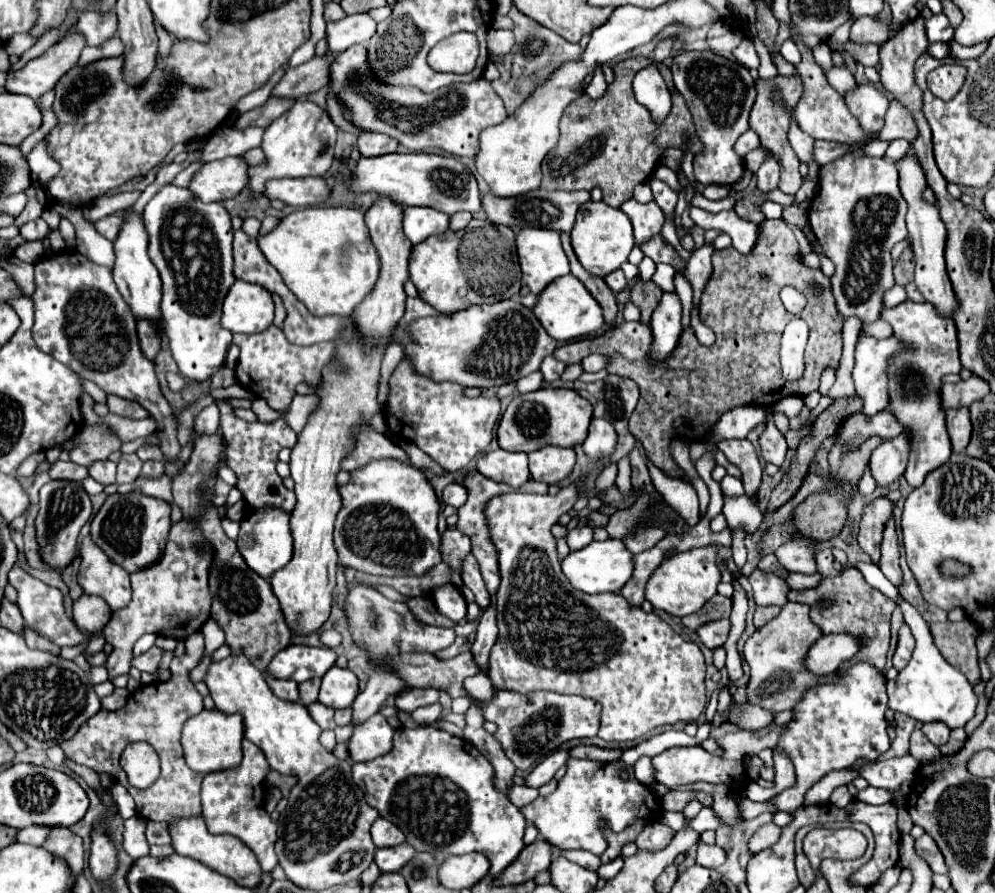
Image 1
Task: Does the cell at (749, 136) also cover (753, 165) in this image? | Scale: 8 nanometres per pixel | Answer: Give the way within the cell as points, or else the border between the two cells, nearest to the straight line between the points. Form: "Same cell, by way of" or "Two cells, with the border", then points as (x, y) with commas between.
Two cells, with the border (744, 158), (750, 151), (753, 151), (754, 149), (756, 149), (756, 147), (760, 146)

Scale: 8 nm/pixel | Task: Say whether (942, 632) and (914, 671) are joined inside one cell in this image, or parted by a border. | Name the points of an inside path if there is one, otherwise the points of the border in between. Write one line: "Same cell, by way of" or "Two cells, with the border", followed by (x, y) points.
Two cells, with the border (929, 626), (934, 645), (942, 654), (942, 657), (953, 668), (961, 671), (973, 686)

